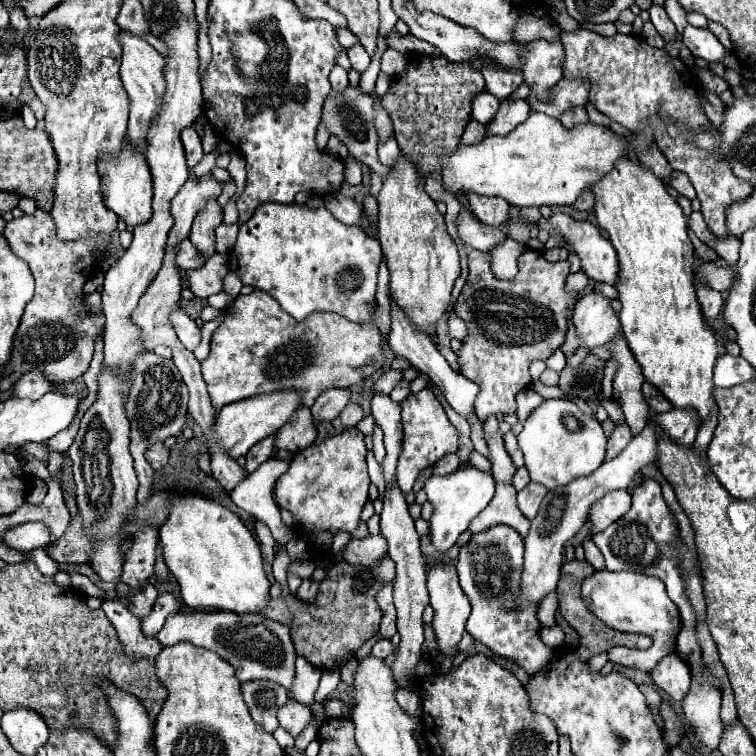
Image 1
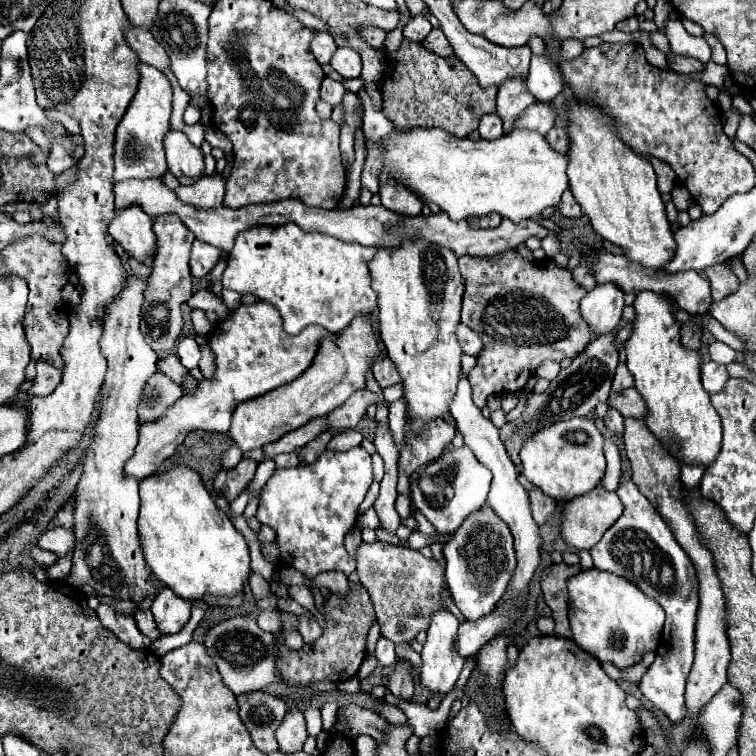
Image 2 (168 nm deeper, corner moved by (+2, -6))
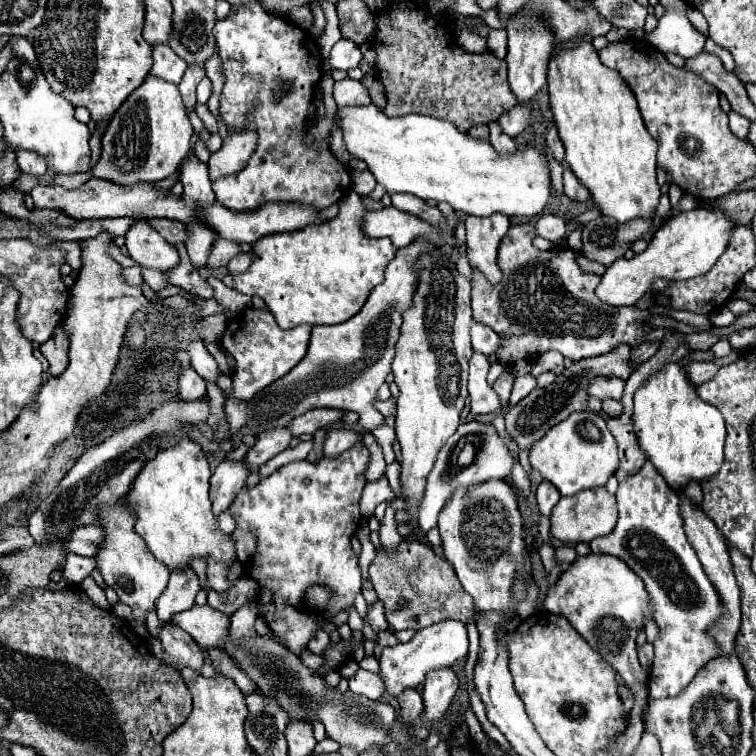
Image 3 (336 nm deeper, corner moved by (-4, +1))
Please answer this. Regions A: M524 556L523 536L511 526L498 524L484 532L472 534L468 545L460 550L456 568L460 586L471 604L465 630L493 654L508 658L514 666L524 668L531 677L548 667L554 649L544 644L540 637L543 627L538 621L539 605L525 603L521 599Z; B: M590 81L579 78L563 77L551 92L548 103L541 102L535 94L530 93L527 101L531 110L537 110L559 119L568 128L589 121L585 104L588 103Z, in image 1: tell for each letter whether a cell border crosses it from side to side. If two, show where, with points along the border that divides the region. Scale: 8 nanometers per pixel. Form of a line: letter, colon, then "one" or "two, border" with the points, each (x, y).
A: one
B: two, border (584, 105), (575, 105), (566, 109), (559, 118)

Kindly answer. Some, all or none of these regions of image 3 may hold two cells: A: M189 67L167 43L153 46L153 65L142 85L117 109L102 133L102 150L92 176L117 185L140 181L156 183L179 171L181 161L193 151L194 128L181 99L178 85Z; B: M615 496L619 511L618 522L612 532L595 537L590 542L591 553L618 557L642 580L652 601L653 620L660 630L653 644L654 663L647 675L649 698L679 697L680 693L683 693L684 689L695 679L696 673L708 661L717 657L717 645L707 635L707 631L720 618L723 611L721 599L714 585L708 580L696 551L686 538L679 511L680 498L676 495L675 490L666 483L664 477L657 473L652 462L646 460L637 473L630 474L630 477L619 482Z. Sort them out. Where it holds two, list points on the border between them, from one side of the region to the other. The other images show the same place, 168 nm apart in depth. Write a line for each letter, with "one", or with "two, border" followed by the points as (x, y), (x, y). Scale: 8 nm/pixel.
A: two, border (149, 74), (169, 80), (177, 86)
B: one

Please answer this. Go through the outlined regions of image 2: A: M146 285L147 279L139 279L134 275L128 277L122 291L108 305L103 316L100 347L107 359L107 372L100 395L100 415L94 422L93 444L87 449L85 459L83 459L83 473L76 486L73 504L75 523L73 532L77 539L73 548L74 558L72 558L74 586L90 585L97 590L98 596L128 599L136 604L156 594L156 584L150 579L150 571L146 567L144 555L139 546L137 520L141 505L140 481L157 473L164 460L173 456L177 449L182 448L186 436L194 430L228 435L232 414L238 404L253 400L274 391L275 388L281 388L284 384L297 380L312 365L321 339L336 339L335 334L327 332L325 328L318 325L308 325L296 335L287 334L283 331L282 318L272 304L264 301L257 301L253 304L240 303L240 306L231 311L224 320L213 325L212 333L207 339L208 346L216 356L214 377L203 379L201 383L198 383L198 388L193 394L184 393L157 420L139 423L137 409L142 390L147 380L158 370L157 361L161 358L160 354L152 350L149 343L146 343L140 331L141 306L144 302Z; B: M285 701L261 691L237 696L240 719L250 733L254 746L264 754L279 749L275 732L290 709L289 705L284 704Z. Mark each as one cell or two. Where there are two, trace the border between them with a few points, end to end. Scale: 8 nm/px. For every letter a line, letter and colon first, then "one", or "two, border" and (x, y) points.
A: two, border (139, 423), (135, 448), (123, 465), (123, 471), (127, 475), (134, 476), (140, 480)
B: one

